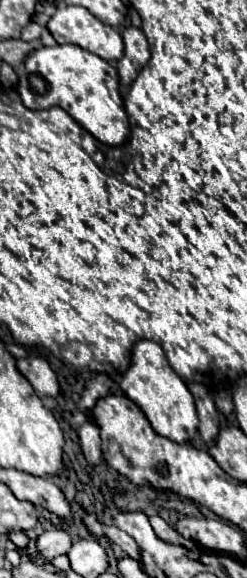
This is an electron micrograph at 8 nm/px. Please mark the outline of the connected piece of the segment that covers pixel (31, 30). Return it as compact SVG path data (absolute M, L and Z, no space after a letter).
M31 21L31 23L23 29L21 39L23 39L23 41L33 41L33 39L39 39L39 37L41 37L41 33L43 33L43 27L41 27L41 25L37 25L35 21Z

